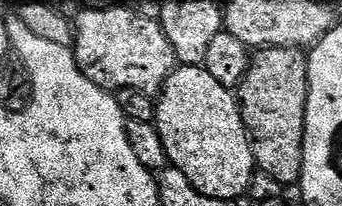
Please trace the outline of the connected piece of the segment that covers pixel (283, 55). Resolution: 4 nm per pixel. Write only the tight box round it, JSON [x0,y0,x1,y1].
[238,48,308,186]

